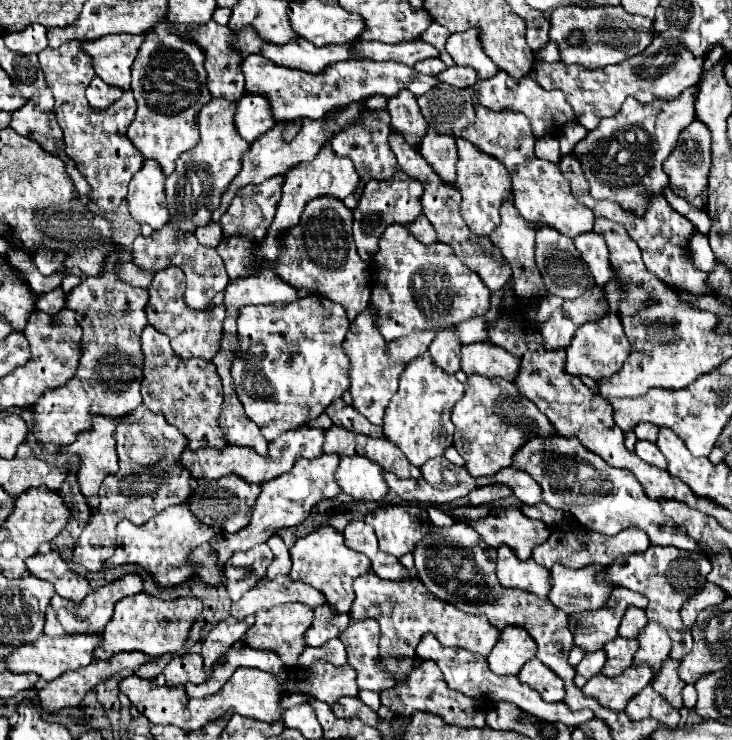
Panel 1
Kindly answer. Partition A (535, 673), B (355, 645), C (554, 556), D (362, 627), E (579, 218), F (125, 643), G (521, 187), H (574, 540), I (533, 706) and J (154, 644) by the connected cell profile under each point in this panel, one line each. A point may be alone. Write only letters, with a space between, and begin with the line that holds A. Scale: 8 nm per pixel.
A
B D
C H
E G
F J
I

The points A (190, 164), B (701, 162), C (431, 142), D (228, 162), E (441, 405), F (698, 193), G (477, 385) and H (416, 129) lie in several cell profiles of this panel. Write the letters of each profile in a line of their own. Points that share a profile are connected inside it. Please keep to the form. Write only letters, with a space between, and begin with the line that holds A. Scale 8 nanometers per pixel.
A D
B F
C
E
G
H

